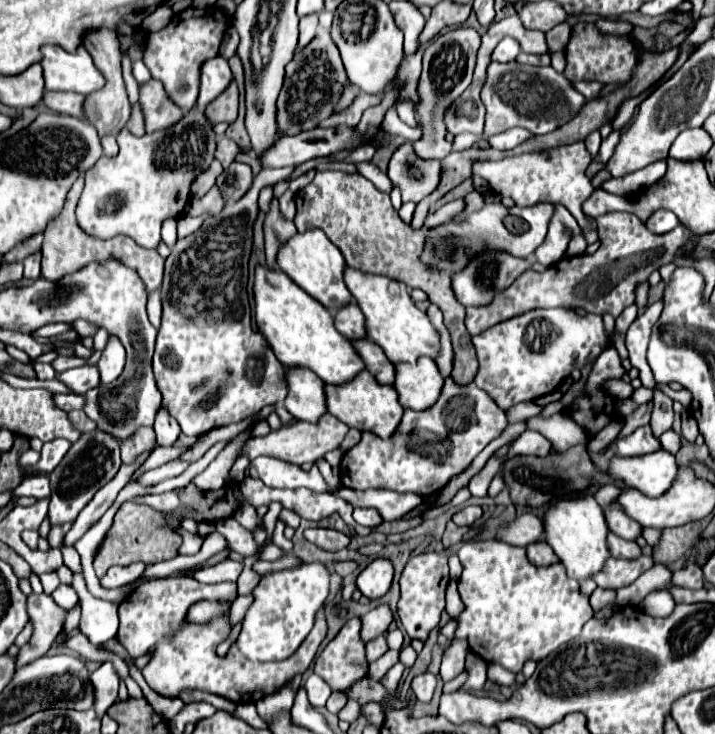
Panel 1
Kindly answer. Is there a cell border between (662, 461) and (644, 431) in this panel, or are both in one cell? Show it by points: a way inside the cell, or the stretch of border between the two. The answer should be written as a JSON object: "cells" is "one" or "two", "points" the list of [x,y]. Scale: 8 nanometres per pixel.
{"cells":"two","points":[[617,455],[619,457],[626,458],[634,456],[645,456],[646,454],[651,454],[652,452],[657,452],[658,450],[662,449]]}

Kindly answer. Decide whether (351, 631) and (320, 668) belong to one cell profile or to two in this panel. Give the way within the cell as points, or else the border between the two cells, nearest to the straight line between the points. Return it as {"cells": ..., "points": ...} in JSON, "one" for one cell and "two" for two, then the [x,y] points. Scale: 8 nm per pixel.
{"cells":"one","points":[[333,659]]}

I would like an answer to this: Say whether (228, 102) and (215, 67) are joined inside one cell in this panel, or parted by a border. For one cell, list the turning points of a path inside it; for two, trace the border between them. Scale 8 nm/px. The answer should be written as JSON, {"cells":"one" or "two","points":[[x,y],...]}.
{"cells":"two","points":[[205,109],[212,100],[215,100],[226,90],[233,79]]}

